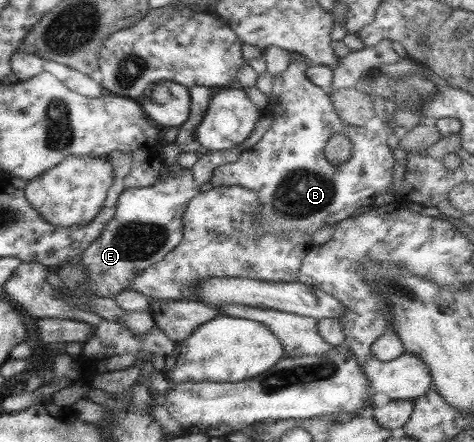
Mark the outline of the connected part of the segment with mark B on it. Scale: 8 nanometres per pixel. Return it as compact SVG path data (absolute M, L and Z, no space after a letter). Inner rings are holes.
M290 53L294 55L294 60L282 74L273 77L272 92L269 95L270 104L268 103L267 112L262 112L262 116L270 114L273 119L269 129L259 142L244 149L244 153L236 159L236 162L224 163L214 169L213 178L210 178L208 184L209 187L242 186L256 191L260 201L258 204L260 226L256 228L259 237L281 239L285 238L286 233L292 229L308 231L312 235L325 224L337 223L373 207L393 188L392 171L396 150L392 150L376 131L367 126L356 127L344 124L337 115L329 93L308 80L306 69L311 65L309 61L302 54ZM338 132L343 132L350 139L353 148L351 157L346 162L332 164L324 154L324 146L328 139Z

